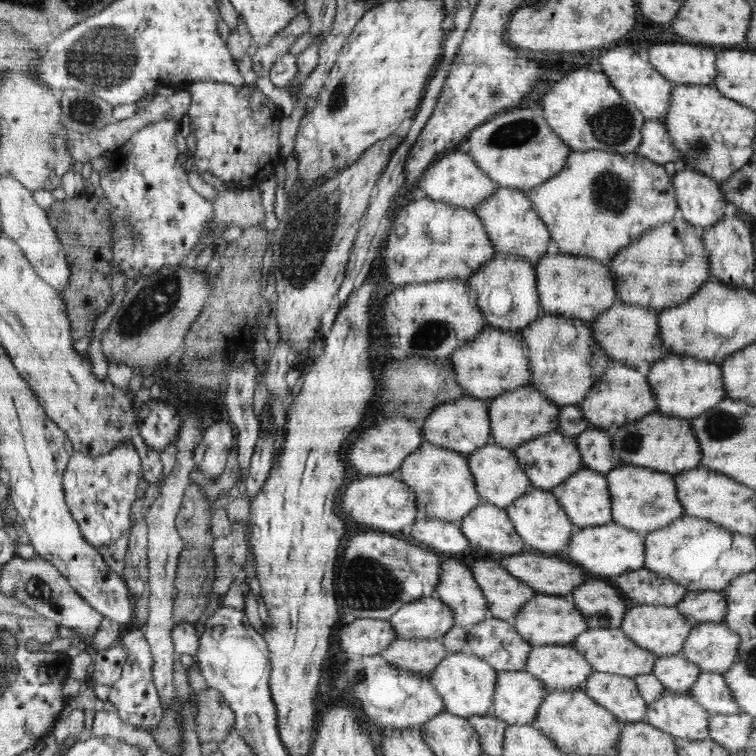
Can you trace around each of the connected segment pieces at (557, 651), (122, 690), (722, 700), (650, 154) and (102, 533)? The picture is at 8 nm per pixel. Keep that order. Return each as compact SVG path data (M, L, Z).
M533 645L528 653L524 670L541 680L548 691L583 688L586 679L594 672L588 661L578 654L573 645Z
M141 627L119 637L118 640L127 652L120 678L110 687L107 700L116 707L115 712L130 726L142 728L149 733L158 726L162 720L163 708L160 704L159 694L153 681L153 654Z
M701 671L687 693L712 715L736 715L740 712L722 674Z
M645 119L641 128L642 140L635 152L656 164L664 165L667 162L674 162L683 168L683 160L673 147L671 136L665 130L662 120Z
M131 442L95 457L76 451L72 453L62 480L65 501L88 544L104 550L131 527L130 508L137 499L140 478L140 455Z

